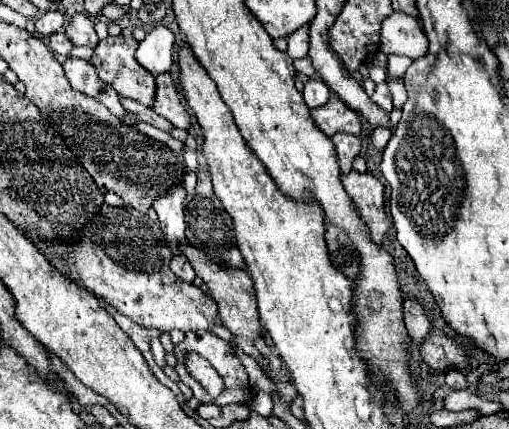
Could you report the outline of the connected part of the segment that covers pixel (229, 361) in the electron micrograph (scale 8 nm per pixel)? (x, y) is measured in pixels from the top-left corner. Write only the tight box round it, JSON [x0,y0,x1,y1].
[174,331,252,407]

